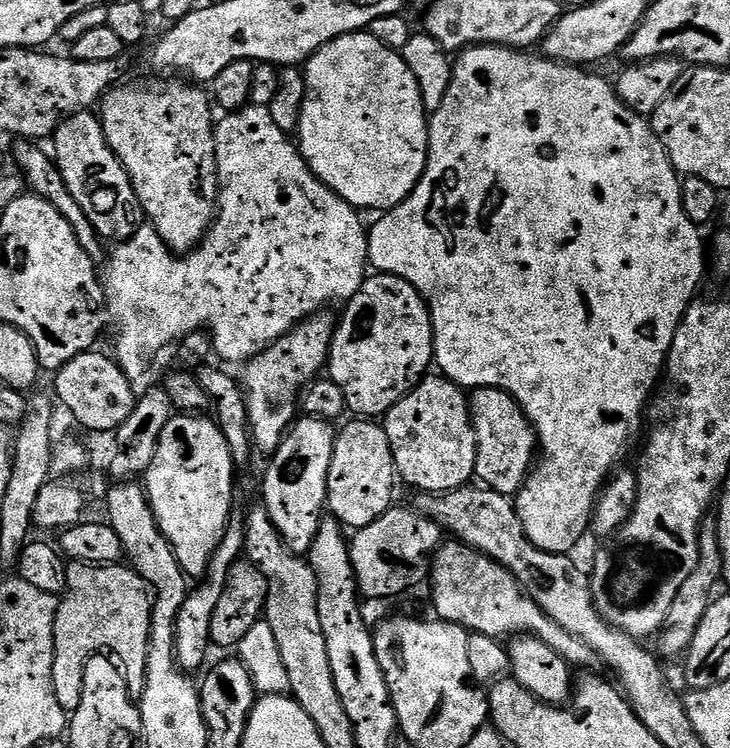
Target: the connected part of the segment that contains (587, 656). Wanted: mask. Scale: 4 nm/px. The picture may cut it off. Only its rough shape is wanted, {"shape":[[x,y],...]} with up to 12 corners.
{"shape":[[459,542],[432,557],[435,615],[508,638],[539,636],[588,670],[594,650],[562,630],[507,568]]}

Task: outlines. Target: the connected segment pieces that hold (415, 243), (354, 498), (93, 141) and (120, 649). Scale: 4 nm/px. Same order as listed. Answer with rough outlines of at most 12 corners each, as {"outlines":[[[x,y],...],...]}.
{"outlines":[[[478,44],[368,262],[571,553],[706,240],[595,71]],[[375,419],[336,432],[326,508],[359,530],[393,507],[398,473]],[[99,115],[64,118],[51,155],[101,241],[146,217]],[[68,564],[53,624],[56,697],[109,652],[144,689],[149,589],[131,566]]]}

